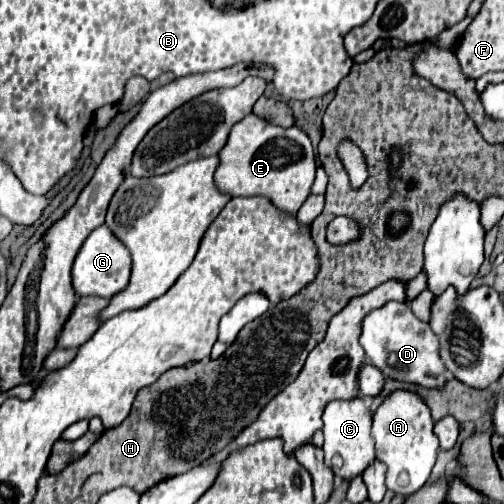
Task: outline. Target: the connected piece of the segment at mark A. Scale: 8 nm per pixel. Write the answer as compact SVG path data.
M398 390L376 410L372 424L372 438L376 442L376 460L384 462L388 468L386 488L390 492L410 496L428 482L440 448L432 428L434 422L430 410L414 392Z

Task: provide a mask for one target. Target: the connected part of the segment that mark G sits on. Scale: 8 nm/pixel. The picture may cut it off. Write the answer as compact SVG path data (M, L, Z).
M102 224L96 228L80 248L74 268L72 268L72 284L76 290L76 296L102 296L102 298L112 298L116 292L122 292L128 286L130 280L130 270L132 270L132 256L128 248L112 234L112 230Z

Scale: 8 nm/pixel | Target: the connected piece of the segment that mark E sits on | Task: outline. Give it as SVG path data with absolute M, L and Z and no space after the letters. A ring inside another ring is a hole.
M248 114L244 120L240 120L228 138L228 144L220 150L220 166L216 170L216 184L222 192L230 196L266 196L270 198L280 210L288 214L296 214L298 208L304 204L304 200L310 194L312 182L316 174L316 156L312 150L312 142L300 128L280 128L274 126L256 114Z

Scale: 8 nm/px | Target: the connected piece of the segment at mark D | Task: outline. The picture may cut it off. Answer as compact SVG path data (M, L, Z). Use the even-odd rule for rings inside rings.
M392 302L376 312L370 312L364 318L360 344L368 356L368 362L376 366L386 378L436 390L442 390L450 378L448 368L440 358L438 336L426 322L418 320L404 302Z

